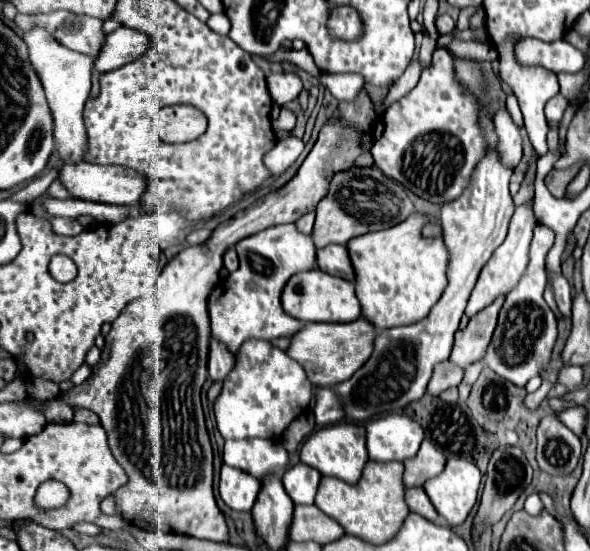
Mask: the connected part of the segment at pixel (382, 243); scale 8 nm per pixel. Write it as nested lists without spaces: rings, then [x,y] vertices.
[[[414,212],[394,228],[370,232],[348,242],[348,252],[356,268],[356,288],[362,316],[376,328],[406,326],[426,318],[446,288],[450,254],[442,236],[422,236],[422,228],[428,222],[430,218],[426,214]]]

